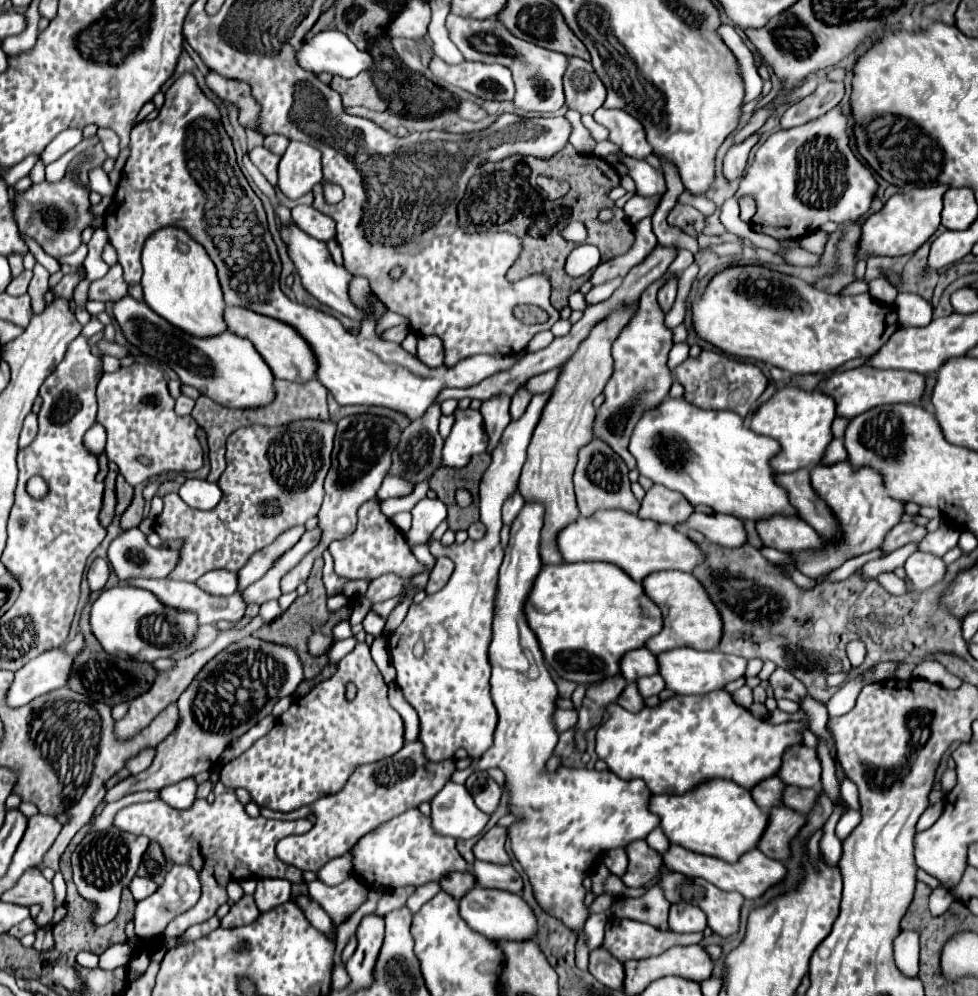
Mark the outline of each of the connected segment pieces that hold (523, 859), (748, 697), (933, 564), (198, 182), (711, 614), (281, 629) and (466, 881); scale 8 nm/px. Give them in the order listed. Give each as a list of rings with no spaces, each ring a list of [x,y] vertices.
[[[526,502],[510,528],[510,540],[504,548],[504,562],[500,566],[498,580],[498,596],[494,610],[494,640],[490,644],[490,662],[492,662],[492,698],[498,710],[498,724],[494,730],[492,746],[478,758],[476,768],[500,768],[504,772],[504,790],[508,794],[508,812],[516,816],[516,822],[508,826],[510,848],[514,858],[520,862],[526,872],[534,900],[538,906],[558,918],[566,928],[576,934],[576,966],[588,970],[588,946],[584,934],[584,922],[590,916],[588,906],[584,904],[586,888],[584,878],[590,876],[592,866],[600,860],[600,856],[612,848],[624,848],[634,840],[646,838],[656,826],[658,818],[650,814],[648,800],[650,790],[642,780],[622,780],[610,770],[588,770],[588,768],[568,768],[558,766],[554,772],[546,770],[546,762],[552,756],[558,732],[554,726],[554,712],[558,700],[558,688],[544,664],[542,652],[538,650],[538,640],[534,632],[528,630],[526,620],[522,618],[522,602],[534,578],[542,568],[540,560],[540,530],[544,524],[544,506],[540,502]]]
[[[742,686],[732,696],[734,696],[734,702],[738,702],[742,708],[750,708],[750,704],[752,704],[752,688]]]
[[[914,552],[904,562],[904,570],[908,580],[914,584],[914,590],[926,590],[944,578],[946,564],[934,554]]]
[[[192,74],[180,76],[174,86],[170,86],[170,100],[164,102],[158,118],[134,126],[130,132],[130,150],[132,154],[122,170],[114,202],[104,218],[108,240],[118,252],[126,282],[136,284],[142,278],[140,252],[150,232],[164,226],[184,228],[206,248],[216,264],[226,306],[248,306],[258,314],[294,326],[294,330],[310,344],[318,364],[318,380],[332,392],[338,404],[386,406],[416,420],[430,404],[434,404],[442,388],[476,386],[492,374],[510,370],[510,366],[522,356],[478,354],[452,368],[428,368],[402,350],[400,344],[386,342],[374,332],[374,316],[368,314],[374,312],[370,306],[372,290],[364,276],[354,276],[350,284],[354,306],[360,306],[366,314],[360,322],[358,336],[344,330],[334,316],[290,300],[280,290],[282,264],[268,230],[262,202],[236,164],[236,154],[222,128],[216,104],[202,94]]]
[[[656,572],[644,578],[644,592],[652,602],[662,610],[662,632],[646,640],[646,648],[652,654],[660,654],[662,650],[672,648],[694,648],[694,650],[714,650],[718,646],[718,638],[722,636],[722,620],[718,618],[718,610],[706,598],[706,590],[698,586],[698,580],[688,572]]]
[[[318,558],[314,562],[314,568],[310,572],[310,578],[306,580],[306,586],[308,586],[308,592],[304,596],[298,596],[292,606],[284,612],[284,616],[276,618],[274,622],[266,624],[262,630],[258,630],[254,636],[264,640],[264,642],[274,642],[274,644],[280,644],[280,646],[288,646],[288,648],[294,648],[296,654],[300,656],[300,662],[302,662],[302,668],[304,668],[304,678],[306,680],[312,680],[314,676],[318,676],[322,672],[322,666],[328,664],[328,656],[324,654],[322,658],[310,658],[308,650],[306,650],[306,642],[310,638],[312,632],[322,632],[322,634],[330,634],[332,636],[332,628],[334,624],[338,624],[340,620],[346,620],[350,618],[352,614],[352,604],[344,606],[342,610],[338,612],[328,612],[326,608],[326,590],[324,590],[324,584],[322,584],[322,558]]]
[[[470,872],[466,874],[448,874],[446,878],[442,878],[440,882],[442,892],[450,894],[452,898],[460,898],[460,894],[466,894],[466,890],[474,888],[474,876]]]

